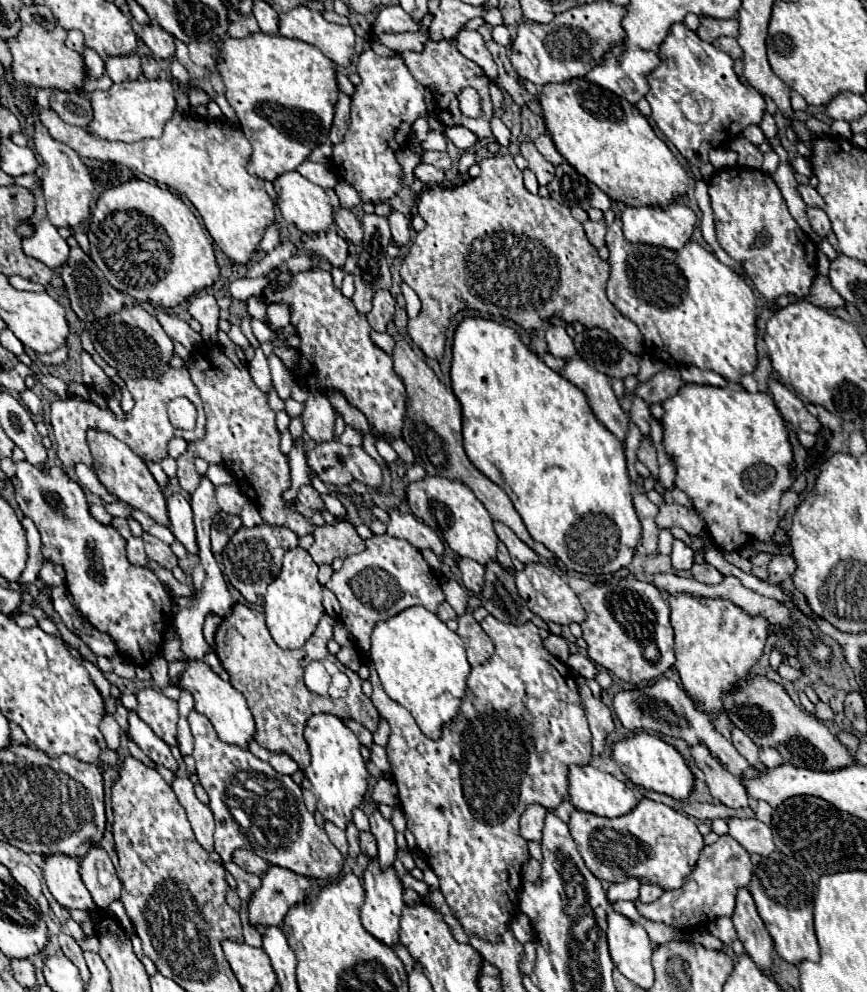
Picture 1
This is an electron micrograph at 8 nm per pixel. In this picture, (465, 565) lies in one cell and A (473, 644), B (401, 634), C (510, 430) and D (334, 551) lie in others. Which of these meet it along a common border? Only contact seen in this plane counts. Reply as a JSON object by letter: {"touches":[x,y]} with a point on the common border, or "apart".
{"A":"apart","B":"apart","C":"apart","D":"apart"}

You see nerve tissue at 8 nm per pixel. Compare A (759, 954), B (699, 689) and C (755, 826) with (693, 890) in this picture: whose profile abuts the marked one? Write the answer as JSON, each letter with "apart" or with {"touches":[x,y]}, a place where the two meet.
{"A":{"touches":[735,899]},"B":"apart","C":{"touches":[739,843]}}

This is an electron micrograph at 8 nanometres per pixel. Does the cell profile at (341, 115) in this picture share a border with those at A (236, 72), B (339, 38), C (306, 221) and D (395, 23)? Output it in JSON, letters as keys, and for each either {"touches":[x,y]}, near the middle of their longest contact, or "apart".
{"A":{"touches":[333,117]},"B":"apart","C":"apart","D":"apart"}

